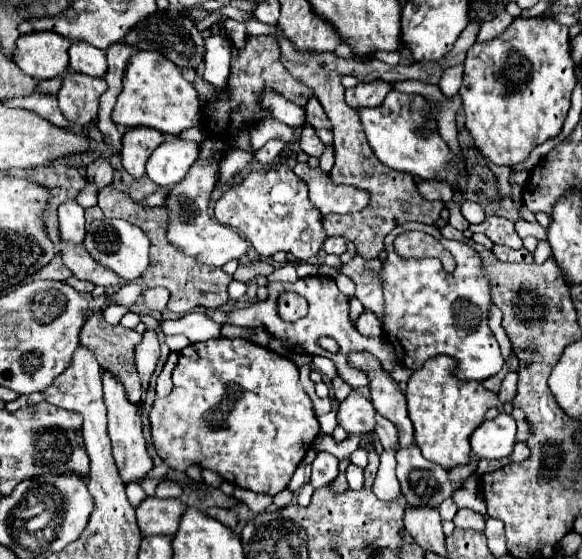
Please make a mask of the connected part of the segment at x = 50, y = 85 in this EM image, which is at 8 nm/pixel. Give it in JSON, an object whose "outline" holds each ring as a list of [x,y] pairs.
{"outline":[[[56,77],[56,79],[46,79],[46,81],[40,81],[40,85],[38,85],[38,89],[36,89],[36,91],[56,95],[56,93],[58,93],[58,89],[60,89],[60,85],[62,85],[62,77]]]}

